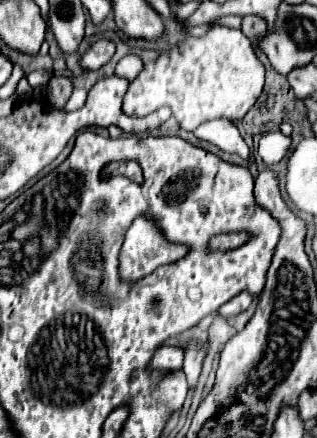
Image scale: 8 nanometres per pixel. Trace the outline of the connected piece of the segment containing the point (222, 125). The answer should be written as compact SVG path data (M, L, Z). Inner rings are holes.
M215 119L203 123L194 130L194 135L206 142L213 143L223 152L239 154L243 158L249 158L250 149L247 148L245 140L239 136L237 128L227 119Z

